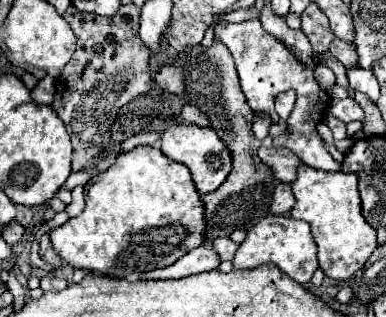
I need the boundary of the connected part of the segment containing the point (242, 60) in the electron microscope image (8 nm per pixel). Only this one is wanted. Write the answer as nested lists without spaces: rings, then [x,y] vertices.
[[[243,21],[243,23],[227,23],[227,25],[215,25],[215,37],[219,43],[227,45],[227,49],[231,51],[233,59],[235,59],[235,67],[239,73],[239,81],[241,81],[241,89],[247,97],[247,103],[253,111],[261,111],[267,113],[273,123],[279,123],[279,115],[275,111],[275,97],[287,89],[295,89],[297,93],[297,101],[293,105],[293,111],[287,117],[287,125],[289,125],[289,137],[279,137],[275,141],[277,147],[287,147],[291,149],[297,157],[301,157],[301,161],[313,169],[321,169],[321,171],[339,171],[341,163],[337,163],[321,145],[321,137],[315,131],[315,125],[325,119],[325,103],[327,99],[323,99],[323,91],[319,87],[319,83],[315,81],[313,69],[307,67],[305,63],[301,63],[281,41],[277,41],[273,35],[269,35],[263,27],[261,21]]]

